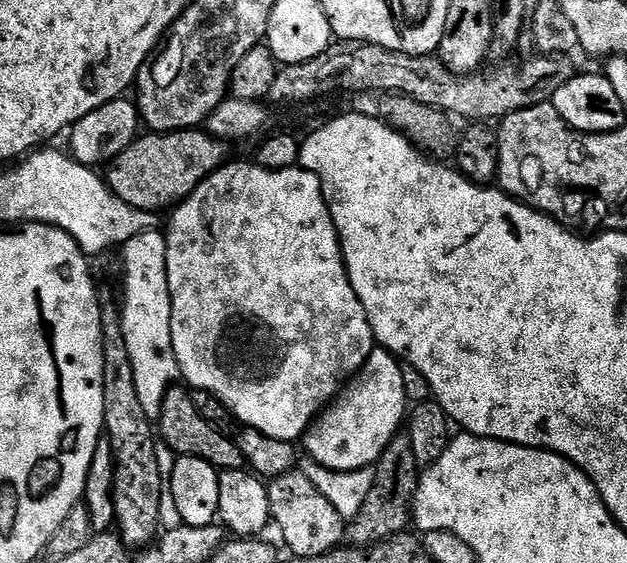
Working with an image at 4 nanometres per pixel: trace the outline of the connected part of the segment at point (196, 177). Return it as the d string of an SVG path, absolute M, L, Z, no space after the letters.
M179 130L173 133L145 133L136 138L129 148L115 157L108 166L107 182L112 193L123 202L129 203L137 210L160 212L163 208L180 204L200 185L205 178L220 168L228 157L226 144L212 137L210 133L201 130Z

